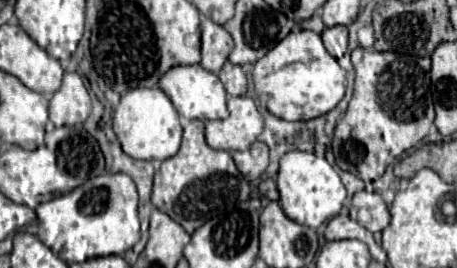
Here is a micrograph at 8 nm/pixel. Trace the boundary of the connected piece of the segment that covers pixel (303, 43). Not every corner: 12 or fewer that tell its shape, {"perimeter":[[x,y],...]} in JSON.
{"perimeter":[[290,31],[254,65],[272,115],[310,121],[340,103],[346,71],[318,33]]}

